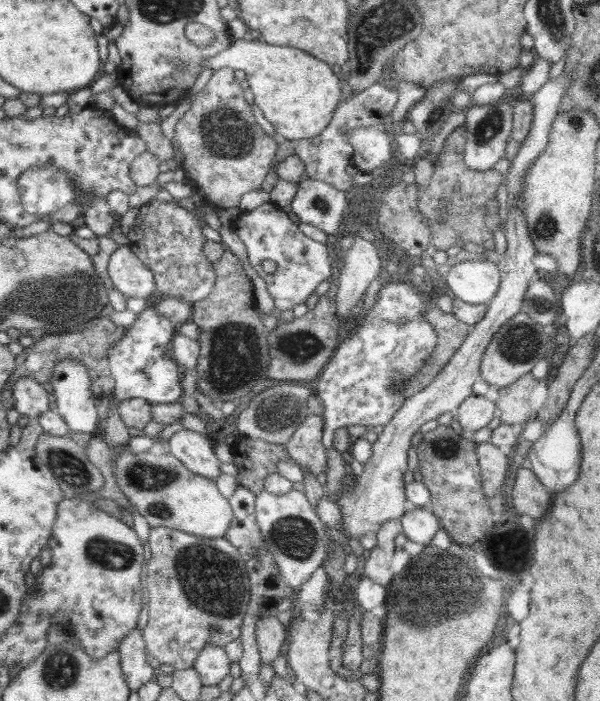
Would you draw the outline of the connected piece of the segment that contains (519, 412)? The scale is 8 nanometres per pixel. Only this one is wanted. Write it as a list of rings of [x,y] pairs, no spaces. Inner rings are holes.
[[[528,373],[499,390],[495,405],[501,424],[508,423],[514,426],[527,422],[530,418],[530,393],[539,381]]]

